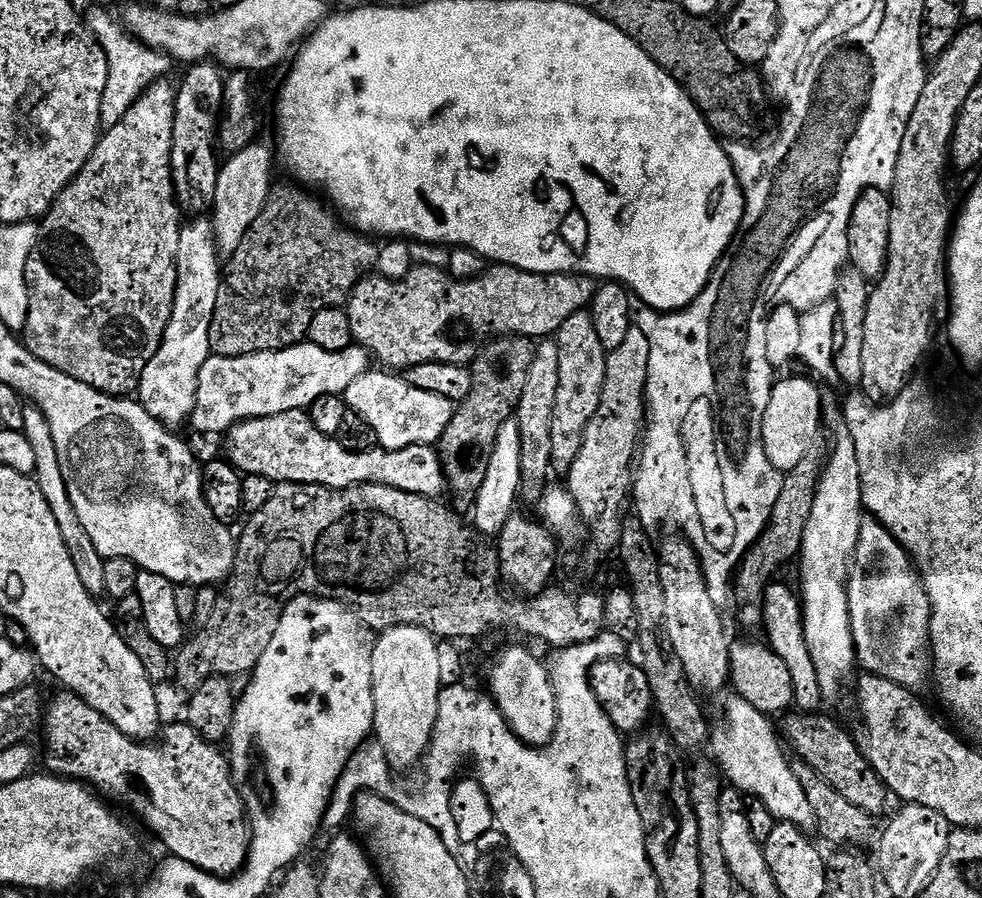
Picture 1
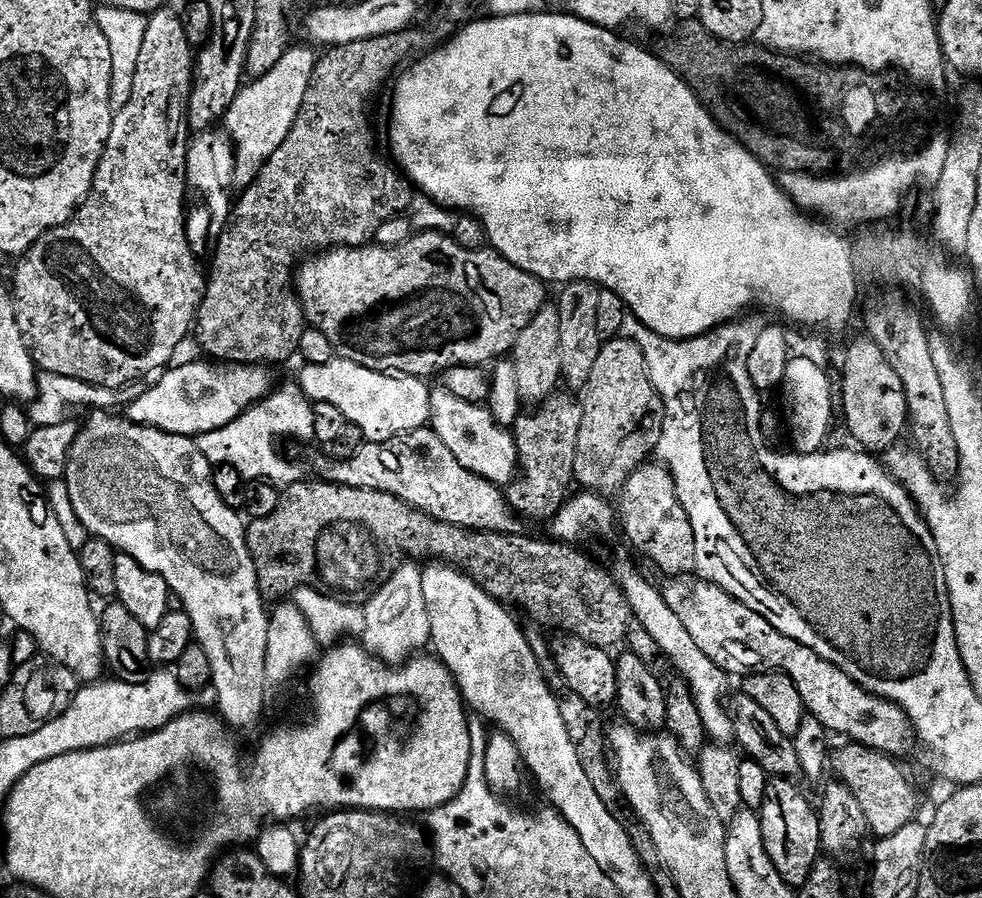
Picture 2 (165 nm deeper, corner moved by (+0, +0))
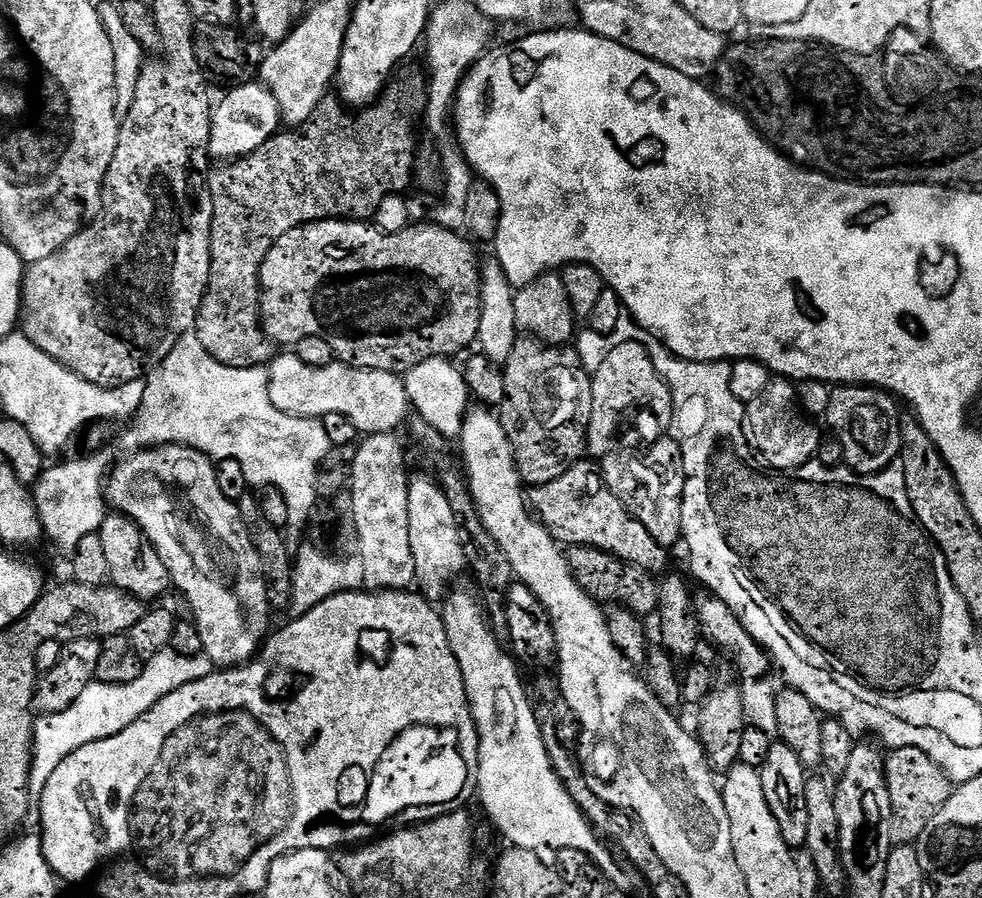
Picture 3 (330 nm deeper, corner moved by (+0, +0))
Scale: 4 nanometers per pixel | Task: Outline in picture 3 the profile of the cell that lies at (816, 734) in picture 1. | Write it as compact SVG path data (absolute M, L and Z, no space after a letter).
M914 748L891 749L884 761L884 778L892 799L892 843L915 845L930 826L930 818L946 806L954 785L929 756Z

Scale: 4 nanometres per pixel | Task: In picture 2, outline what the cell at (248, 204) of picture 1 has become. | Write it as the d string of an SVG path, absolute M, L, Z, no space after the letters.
M296 45L291 47L274 70L241 87L234 102L228 108L224 126L236 146L235 183L237 185L247 186L256 181L262 166L273 156L278 147L282 146L289 137L290 130L295 126L298 111L301 110L318 59L312 52L314 50L308 48L296 47Z

